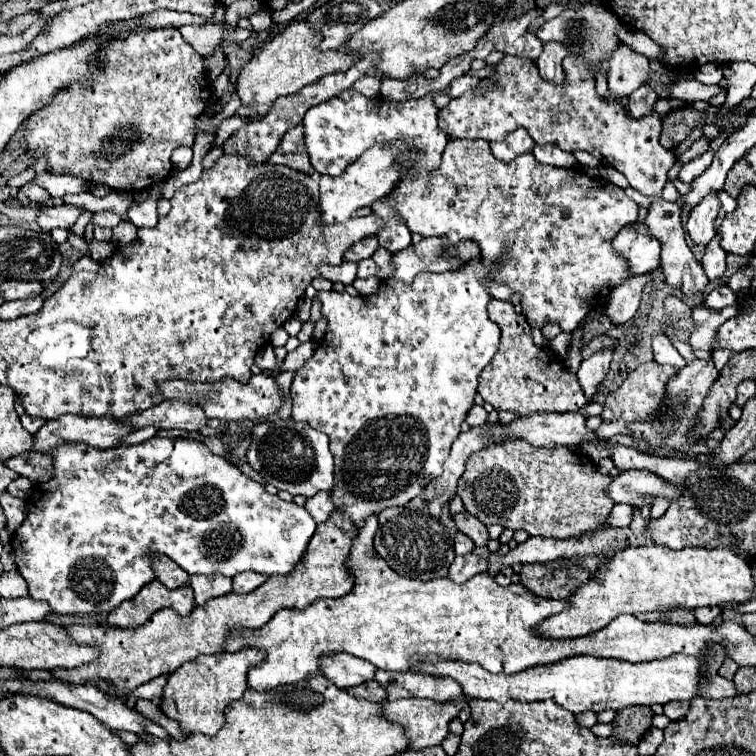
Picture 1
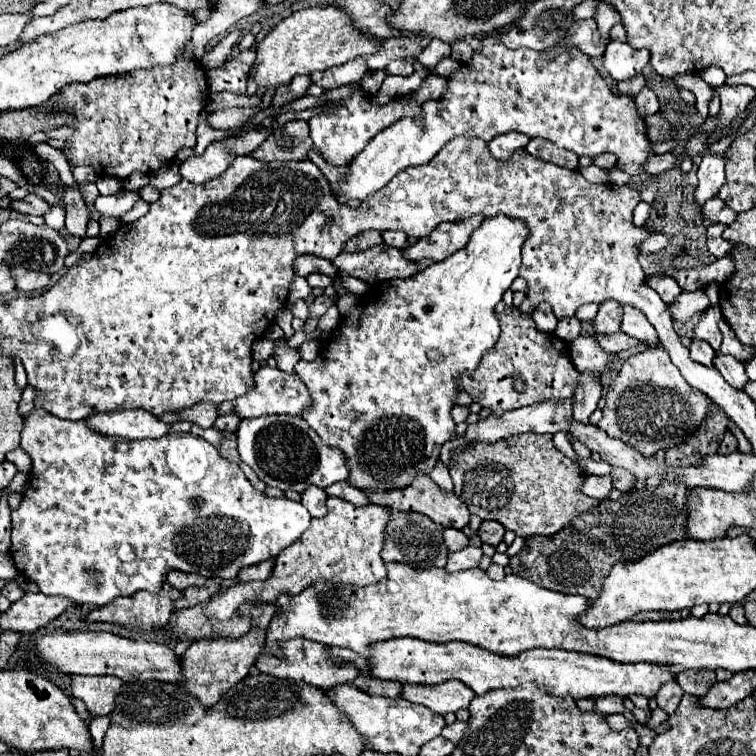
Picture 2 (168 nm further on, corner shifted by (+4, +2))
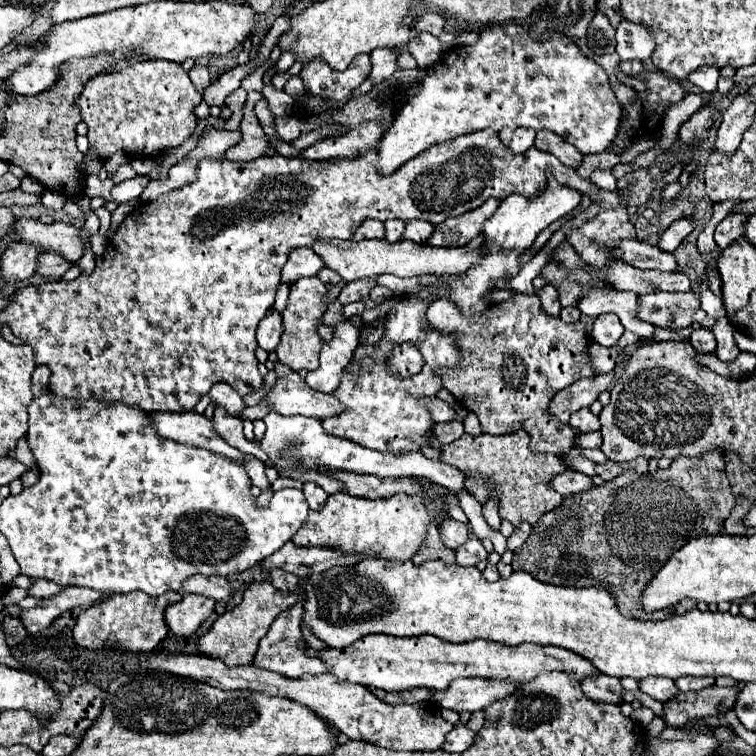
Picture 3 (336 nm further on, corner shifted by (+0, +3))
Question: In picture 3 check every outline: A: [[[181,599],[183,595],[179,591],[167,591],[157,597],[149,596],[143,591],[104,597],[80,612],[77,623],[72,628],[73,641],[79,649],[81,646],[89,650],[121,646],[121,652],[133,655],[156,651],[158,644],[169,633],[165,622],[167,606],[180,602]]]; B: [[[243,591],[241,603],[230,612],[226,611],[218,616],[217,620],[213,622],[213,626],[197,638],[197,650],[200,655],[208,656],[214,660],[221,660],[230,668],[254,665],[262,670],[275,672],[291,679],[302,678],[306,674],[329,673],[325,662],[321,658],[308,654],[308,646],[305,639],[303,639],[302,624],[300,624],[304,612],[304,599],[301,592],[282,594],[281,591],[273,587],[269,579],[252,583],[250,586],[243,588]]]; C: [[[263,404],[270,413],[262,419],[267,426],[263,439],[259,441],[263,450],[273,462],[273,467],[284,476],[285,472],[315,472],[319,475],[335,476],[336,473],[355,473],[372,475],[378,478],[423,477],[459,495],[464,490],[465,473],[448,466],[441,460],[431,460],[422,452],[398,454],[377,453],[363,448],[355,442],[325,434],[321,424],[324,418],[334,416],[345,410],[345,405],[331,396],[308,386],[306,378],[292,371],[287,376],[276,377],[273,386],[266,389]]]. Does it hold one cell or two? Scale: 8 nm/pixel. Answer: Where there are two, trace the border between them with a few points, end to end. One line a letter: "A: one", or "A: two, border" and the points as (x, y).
A: one
B: two, border (301, 598), (292, 606), (283, 609), (268, 626), (268, 630), (258, 642), (253, 664)
C: two, border (270, 413), (276, 412), (282, 415), (302, 414), (322, 420)

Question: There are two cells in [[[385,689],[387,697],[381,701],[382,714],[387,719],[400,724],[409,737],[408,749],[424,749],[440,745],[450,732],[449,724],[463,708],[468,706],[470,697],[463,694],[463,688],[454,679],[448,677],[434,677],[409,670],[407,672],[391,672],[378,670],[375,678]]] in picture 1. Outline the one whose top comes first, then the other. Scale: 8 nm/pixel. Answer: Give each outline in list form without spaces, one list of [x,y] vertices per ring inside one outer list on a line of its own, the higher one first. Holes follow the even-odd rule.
[[[378,670],[375,678],[387,693],[389,701],[406,698],[424,698],[432,701],[460,699],[463,688],[454,679],[434,677],[409,670],[407,672],[391,672]]]
[[[462,694],[460,699],[444,701],[432,701],[424,698],[406,698],[389,701],[385,699],[381,701],[382,714],[385,714],[387,719],[400,724],[406,732],[406,737],[409,737],[410,744],[408,749],[424,749],[440,745],[443,739],[450,732],[449,724],[452,719],[455,719],[463,708],[468,706],[470,697]]]

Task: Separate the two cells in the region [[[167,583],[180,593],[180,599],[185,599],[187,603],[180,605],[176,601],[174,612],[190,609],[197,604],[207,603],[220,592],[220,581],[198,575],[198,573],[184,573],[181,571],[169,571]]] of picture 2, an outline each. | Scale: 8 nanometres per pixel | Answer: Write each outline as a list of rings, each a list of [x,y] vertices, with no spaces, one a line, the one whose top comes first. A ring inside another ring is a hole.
[[[169,571],[167,583],[181,594],[188,587],[199,587],[207,582],[208,577],[198,573],[184,573],[181,571]]]
[[[208,578],[207,582],[199,587],[188,587],[180,594],[180,599],[185,599],[187,603],[180,605],[181,602],[176,601],[174,604],[174,612],[190,609],[197,604],[207,603],[220,592],[220,581]]]

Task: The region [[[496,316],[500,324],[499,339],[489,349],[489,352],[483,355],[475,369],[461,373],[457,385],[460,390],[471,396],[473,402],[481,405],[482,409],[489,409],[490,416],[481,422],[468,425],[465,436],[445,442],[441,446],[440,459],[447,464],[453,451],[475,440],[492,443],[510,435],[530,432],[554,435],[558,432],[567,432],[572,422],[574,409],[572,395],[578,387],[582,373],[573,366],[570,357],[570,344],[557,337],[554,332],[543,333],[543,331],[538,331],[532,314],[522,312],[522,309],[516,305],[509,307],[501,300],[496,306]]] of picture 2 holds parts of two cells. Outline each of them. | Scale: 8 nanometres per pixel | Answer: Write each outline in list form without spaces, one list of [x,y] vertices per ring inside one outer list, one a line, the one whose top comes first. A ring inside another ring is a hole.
[[[501,300],[496,306],[496,316],[500,324],[499,339],[475,369],[461,373],[457,387],[497,418],[518,407],[574,395],[582,373],[573,366],[570,344],[554,332],[538,331],[532,314],[522,312],[516,305],[509,307]]]
[[[571,396],[567,399],[549,399],[543,400],[540,403],[534,403],[533,405],[518,407],[518,409],[508,411],[507,413],[504,413],[502,417],[498,418],[494,416],[486,417],[486,419],[481,420],[481,422],[468,425],[465,436],[445,442],[444,445],[441,446],[440,459],[448,464],[453,451],[456,451],[456,449],[460,449],[461,447],[464,447],[464,445],[467,445],[467,443],[471,443],[475,440],[492,443],[498,439],[509,437],[510,435],[520,435],[530,432],[551,435],[558,432],[567,432],[572,422],[573,409],[574,399],[573,396]]]

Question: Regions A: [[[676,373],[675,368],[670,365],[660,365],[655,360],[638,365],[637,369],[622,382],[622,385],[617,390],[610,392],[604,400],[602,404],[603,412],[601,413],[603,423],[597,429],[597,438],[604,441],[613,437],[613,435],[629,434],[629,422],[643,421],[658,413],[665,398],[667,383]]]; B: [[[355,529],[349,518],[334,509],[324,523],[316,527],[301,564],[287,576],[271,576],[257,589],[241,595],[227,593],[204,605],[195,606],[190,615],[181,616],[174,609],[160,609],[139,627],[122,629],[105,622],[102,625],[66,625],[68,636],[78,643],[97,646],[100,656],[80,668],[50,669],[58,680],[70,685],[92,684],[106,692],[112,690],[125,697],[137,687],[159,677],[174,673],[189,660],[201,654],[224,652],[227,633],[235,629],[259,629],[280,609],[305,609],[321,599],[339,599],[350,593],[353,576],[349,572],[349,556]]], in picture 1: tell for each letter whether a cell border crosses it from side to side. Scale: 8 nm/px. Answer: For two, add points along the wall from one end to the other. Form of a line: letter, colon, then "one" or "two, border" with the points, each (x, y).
A: one
B: one

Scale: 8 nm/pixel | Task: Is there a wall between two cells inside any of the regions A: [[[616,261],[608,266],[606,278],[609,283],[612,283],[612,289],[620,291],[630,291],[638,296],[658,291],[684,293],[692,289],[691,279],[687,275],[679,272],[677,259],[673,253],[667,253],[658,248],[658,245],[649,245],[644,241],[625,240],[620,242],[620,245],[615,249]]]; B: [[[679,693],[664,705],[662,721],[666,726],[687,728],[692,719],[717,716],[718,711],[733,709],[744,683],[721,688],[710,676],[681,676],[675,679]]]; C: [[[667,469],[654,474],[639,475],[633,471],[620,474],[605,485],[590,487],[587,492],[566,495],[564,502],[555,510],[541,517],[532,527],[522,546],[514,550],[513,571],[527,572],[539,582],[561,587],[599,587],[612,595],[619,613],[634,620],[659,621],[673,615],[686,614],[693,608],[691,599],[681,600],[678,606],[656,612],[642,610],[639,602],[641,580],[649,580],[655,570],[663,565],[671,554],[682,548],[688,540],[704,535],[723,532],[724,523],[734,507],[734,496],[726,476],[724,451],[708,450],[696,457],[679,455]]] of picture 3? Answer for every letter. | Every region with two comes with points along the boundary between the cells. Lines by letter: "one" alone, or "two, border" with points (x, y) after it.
A: two, border (617, 260), (623, 260), (641, 269), (678, 271)
B: two, border (714, 685), (711, 684), (697, 690), (680, 691)
C: one

